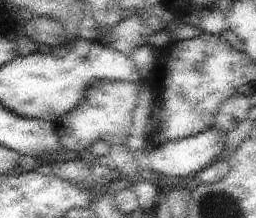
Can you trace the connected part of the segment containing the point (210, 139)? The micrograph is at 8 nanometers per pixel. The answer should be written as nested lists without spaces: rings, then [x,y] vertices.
[[[207,129],[195,137],[173,141],[153,149],[149,155],[151,169],[173,177],[193,177],[205,171],[227,145],[227,133],[221,129]]]

